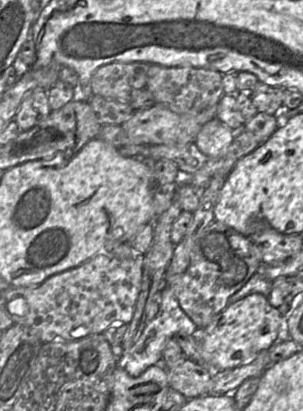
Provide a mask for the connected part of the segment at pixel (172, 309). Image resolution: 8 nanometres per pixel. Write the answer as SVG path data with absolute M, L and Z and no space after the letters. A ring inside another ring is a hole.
M165 286L159 293L159 311L155 318L147 322L142 334L134 344L128 356L124 358L125 371L132 377L140 376L152 365L161 365L163 349L169 339L175 336L187 336L197 329L197 325L182 310L172 288Z

